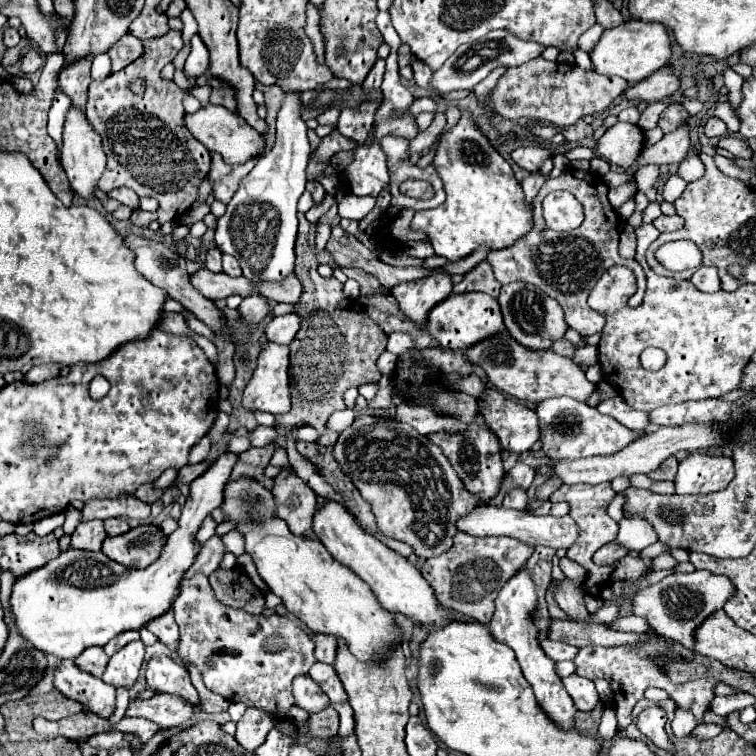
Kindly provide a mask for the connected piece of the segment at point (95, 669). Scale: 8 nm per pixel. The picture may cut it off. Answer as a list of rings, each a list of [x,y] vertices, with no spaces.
[[[90,646],[76,658],[76,664],[94,676],[102,676],[106,662],[108,662],[108,656],[102,646]]]

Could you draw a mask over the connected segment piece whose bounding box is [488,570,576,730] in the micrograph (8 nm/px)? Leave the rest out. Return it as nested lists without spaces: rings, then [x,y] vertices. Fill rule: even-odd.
[[[520,570],[516,576],[512,576],[506,586],[502,588],[502,594],[498,594],[498,600],[496,600],[496,612],[488,624],[492,636],[510,646],[516,654],[516,660],[520,662],[522,666],[522,672],[524,672],[524,678],[528,680],[528,684],[532,686],[534,690],[534,696],[536,696],[536,702],[538,706],[546,712],[546,716],[558,724],[562,730],[570,730],[574,728],[574,714],[576,714],[576,708],[574,708],[574,702],[570,700],[568,692],[562,688],[562,682],[560,682],[560,676],[556,674],[554,670],[554,662],[542,652],[540,644],[538,644],[538,630],[536,626],[530,622],[530,614],[532,610],[536,608],[536,592],[534,592],[534,582],[530,578],[530,574],[526,570]]]

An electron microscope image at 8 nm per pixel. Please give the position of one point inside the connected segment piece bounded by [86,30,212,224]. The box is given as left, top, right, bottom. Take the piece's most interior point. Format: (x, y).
(149, 151)

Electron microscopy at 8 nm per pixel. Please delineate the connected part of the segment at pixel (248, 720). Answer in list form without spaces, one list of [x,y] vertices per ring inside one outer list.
[[[248,706],[246,714],[238,722],[238,730],[236,730],[234,738],[246,750],[254,752],[258,748],[258,744],[262,744],[262,740],[266,740],[266,734],[270,732],[272,726],[274,726],[274,720],[272,720],[272,716],[264,708]]]

